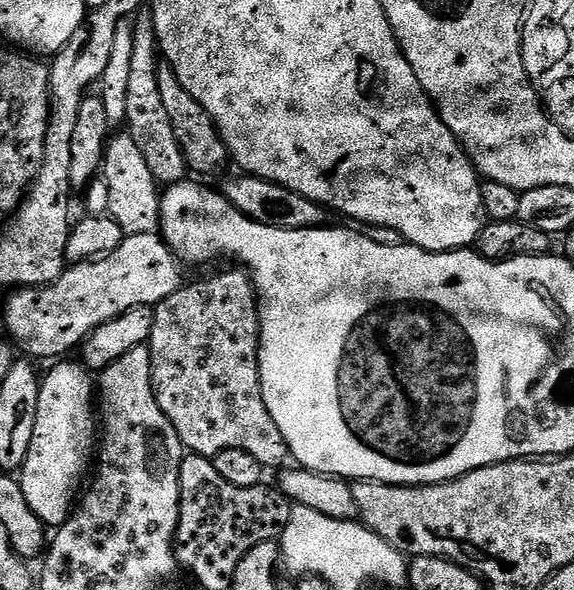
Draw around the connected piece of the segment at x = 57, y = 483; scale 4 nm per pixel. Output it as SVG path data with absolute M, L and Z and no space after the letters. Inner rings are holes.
M66 362L55 363L51 367L55 368L41 377L32 444L28 446L26 461L20 469L24 502L42 524L54 530L62 527L75 507L76 497L83 487L82 475L86 467L87 472L91 467L92 453L96 448L95 381L81 363L62 363Z

